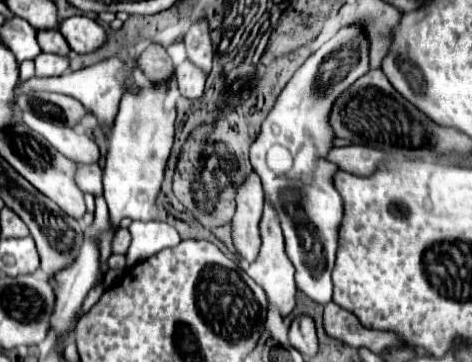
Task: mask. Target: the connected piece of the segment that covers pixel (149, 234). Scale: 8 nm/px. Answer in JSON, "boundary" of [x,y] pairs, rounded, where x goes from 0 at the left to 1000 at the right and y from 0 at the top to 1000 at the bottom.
{"boundary":[[[320,608],[320,613],[282,613],[278,619],[282,685],[269,696],[269,735],[286,724],[303,724],[307,713],[333,702],[345,685],[367,685],[383,669],[375,635],[350,613]]]}

